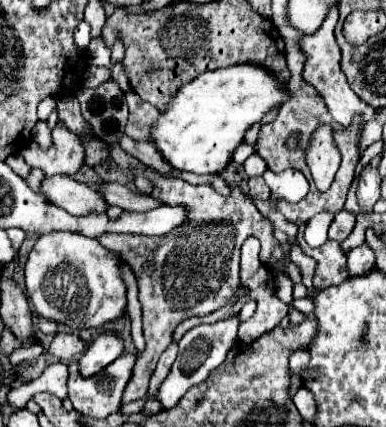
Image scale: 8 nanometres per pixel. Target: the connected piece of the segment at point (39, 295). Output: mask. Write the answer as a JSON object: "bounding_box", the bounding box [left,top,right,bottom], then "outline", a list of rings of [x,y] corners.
{"bounding_box":[26,231,126,327],"outline":[[[54,231],[38,237],[32,247],[26,263],[26,289],[30,301],[40,317],[46,317],[56,323],[64,323],[68,327],[98,327],[102,323],[118,319],[126,309],[126,287],[118,273],[120,257],[108,249],[104,249],[98,239]]]}

